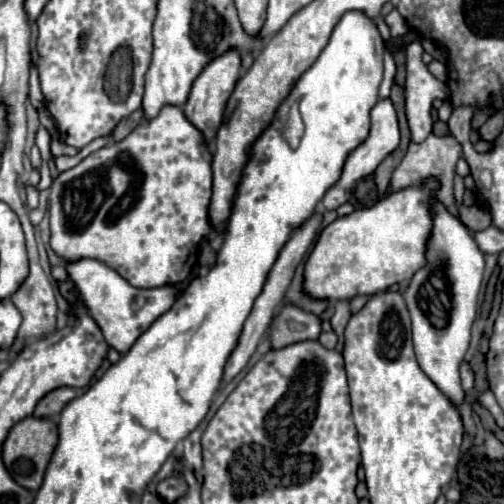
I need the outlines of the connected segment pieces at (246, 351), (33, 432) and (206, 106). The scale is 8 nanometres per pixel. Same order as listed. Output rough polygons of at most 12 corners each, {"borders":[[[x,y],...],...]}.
{"borders":[[[314,212],[278,252],[230,354],[222,384],[248,362],[282,304],[296,266],[314,242]],[[36,416],[14,424],[2,448],[8,472],[36,492],[58,428]],[[236,50],[192,84],[184,116],[210,142],[240,76]]]}

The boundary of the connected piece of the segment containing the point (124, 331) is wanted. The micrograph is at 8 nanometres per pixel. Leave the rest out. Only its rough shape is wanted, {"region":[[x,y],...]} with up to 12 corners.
{"region":[[100,260],[66,264],[110,348],[126,354],[176,300]]}

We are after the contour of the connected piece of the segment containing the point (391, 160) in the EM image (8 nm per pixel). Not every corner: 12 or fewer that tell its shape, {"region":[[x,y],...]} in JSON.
{"region":[[402,118],[400,144],[374,172],[374,182],[380,196],[390,186],[390,176],[400,164],[408,146],[408,130]]}

